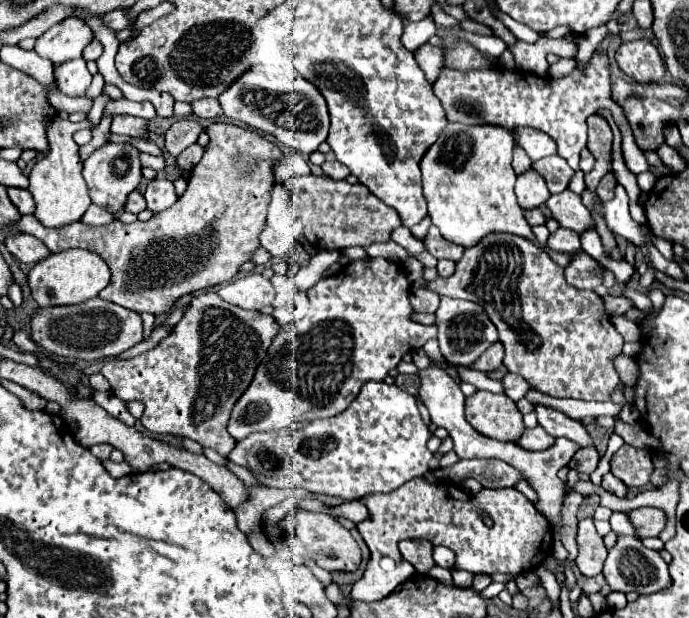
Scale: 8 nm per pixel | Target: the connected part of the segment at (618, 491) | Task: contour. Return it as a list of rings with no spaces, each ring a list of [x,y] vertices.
[[[607,472],[605,476],[603,476],[603,482],[601,482],[601,486],[605,488],[605,490],[609,490],[609,492],[613,492],[615,496],[625,496],[627,494],[627,486],[617,478],[617,476],[613,476],[613,472]]]

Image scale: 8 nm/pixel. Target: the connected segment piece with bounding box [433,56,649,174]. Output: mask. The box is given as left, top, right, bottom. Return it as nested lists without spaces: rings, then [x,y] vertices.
[[[593,56],[585,72],[573,70],[563,80],[539,78],[537,74],[523,70],[469,70],[457,72],[443,68],[439,78],[433,82],[433,94],[441,100],[447,120],[463,124],[501,124],[509,130],[517,126],[531,126],[547,132],[557,142],[557,154],[563,156],[573,170],[579,170],[579,152],[587,146],[587,118],[607,108],[613,114],[613,120],[621,132],[621,150],[627,168],[633,174],[647,172],[649,164],[635,144],[629,122],[625,122],[625,112],[611,98],[609,82],[609,62],[607,56]]]

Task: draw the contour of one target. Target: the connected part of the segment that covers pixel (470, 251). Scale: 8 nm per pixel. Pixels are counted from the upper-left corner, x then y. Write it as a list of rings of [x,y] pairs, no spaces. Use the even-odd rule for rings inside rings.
[[[487,234],[477,246],[465,248],[451,276],[437,278],[427,288],[439,296],[481,304],[499,330],[499,340],[505,346],[505,368],[521,374],[545,394],[609,400],[613,388],[621,382],[611,360],[621,354],[623,338],[613,330],[601,306],[601,296],[569,286],[563,278],[563,268],[541,246],[523,236]]]

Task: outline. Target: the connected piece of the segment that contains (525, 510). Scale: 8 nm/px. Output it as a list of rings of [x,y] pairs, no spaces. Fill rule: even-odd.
[[[421,476],[421,478],[409,480],[405,486],[397,488],[395,492],[367,494],[359,502],[365,504],[369,510],[369,518],[359,522],[357,530],[359,530],[361,538],[365,540],[365,544],[369,546],[371,558],[367,562],[367,568],[365,568],[361,580],[357,580],[353,584],[351,598],[355,598],[355,600],[363,600],[363,602],[381,600],[387,594],[391,594],[401,582],[405,582],[407,578],[415,574],[415,568],[407,560],[403,560],[403,556],[399,554],[397,544],[401,540],[423,538],[423,540],[429,540],[431,544],[447,546],[455,552],[455,568],[467,570],[471,574],[501,572],[501,574],[519,576],[521,572],[527,572],[531,568],[541,566],[545,562],[545,558],[551,556],[553,530],[551,530],[549,522],[535,510],[533,502],[529,502],[529,498],[523,496],[521,492],[517,492],[515,488],[499,488],[499,490],[483,488],[477,494],[467,494],[465,490],[461,490],[459,486],[455,486],[451,482],[431,482],[425,476]],[[483,514],[493,520],[491,526],[485,524]]]

